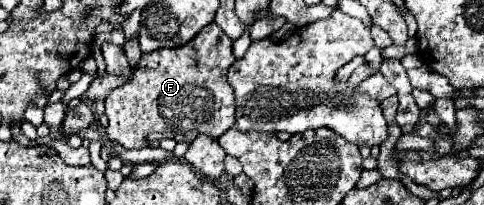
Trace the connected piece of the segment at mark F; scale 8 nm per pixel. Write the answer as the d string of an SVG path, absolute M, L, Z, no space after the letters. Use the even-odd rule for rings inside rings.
M209 23L203 27L189 43L177 45L173 49L159 49L155 53L141 55L133 79L117 89L113 89L105 99L105 113L109 119L107 139L125 149L143 149L153 141L175 139L177 143L191 143L199 133L209 137L221 137L227 129L235 125L235 95L227 81L227 71L235 63L233 41L219 29L219 25Z

